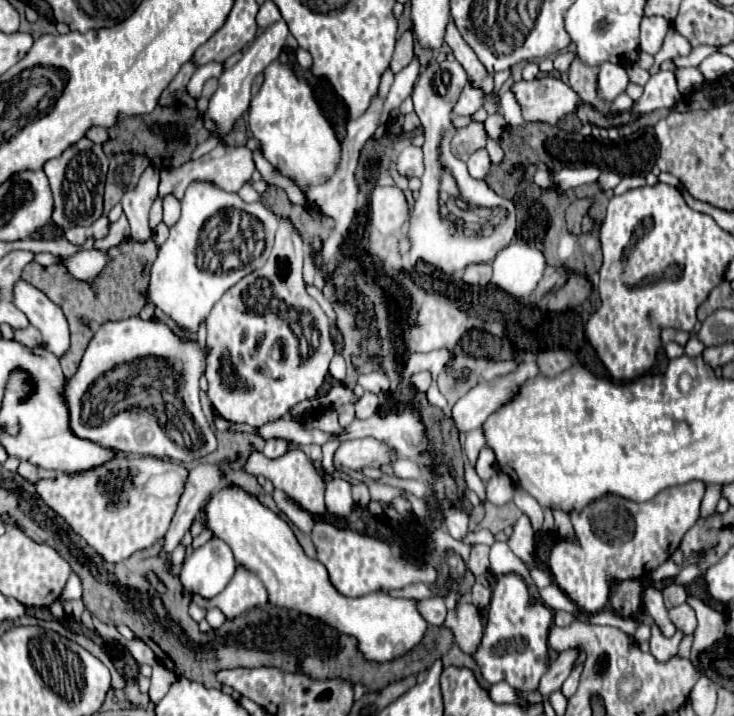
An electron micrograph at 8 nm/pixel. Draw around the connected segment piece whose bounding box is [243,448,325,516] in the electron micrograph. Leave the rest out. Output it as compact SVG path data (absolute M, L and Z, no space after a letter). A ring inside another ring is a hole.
M257 448L251 450L243 470L247 474L253 474L253 476L265 476L267 480L273 482L275 488L283 490L293 502L297 502L303 510L311 512L313 516L315 514L323 514L325 512L325 502L323 502L323 492L325 492L325 486L321 484L321 478L317 476L313 464L309 462L309 458L303 454L303 450L289 450L285 456L281 458L267 458L263 452L259 452Z

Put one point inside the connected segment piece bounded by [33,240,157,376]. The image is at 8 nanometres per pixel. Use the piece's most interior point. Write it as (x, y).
(122, 292)

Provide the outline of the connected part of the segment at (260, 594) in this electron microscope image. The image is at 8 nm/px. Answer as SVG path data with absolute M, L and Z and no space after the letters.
M237 566L233 580L227 584L227 588L221 594L217 594L213 600L201 600L201 596L195 596L195 602L205 608L215 606L227 618L235 618L249 608L265 606L269 598L267 598L267 588L263 580L255 572L243 566Z

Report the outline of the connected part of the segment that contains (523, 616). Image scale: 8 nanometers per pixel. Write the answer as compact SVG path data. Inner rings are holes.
M519 574L499 576L491 592L483 638L473 654L481 676L489 682L505 680L519 692L537 692L543 674L549 668L549 630L553 626L553 610L541 600L533 600L525 580Z

